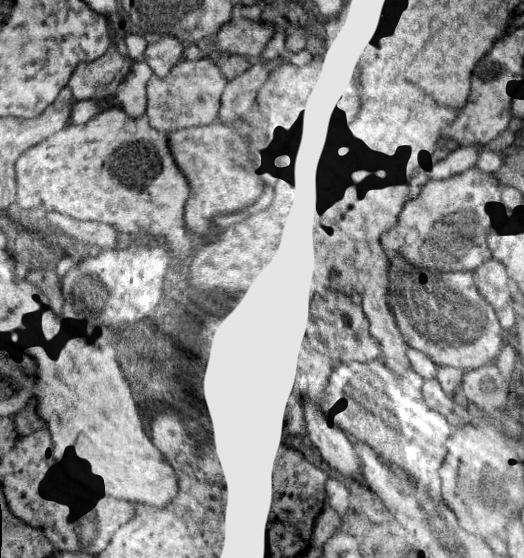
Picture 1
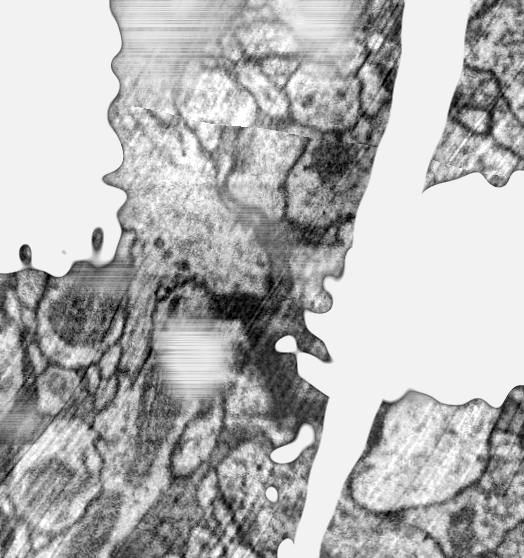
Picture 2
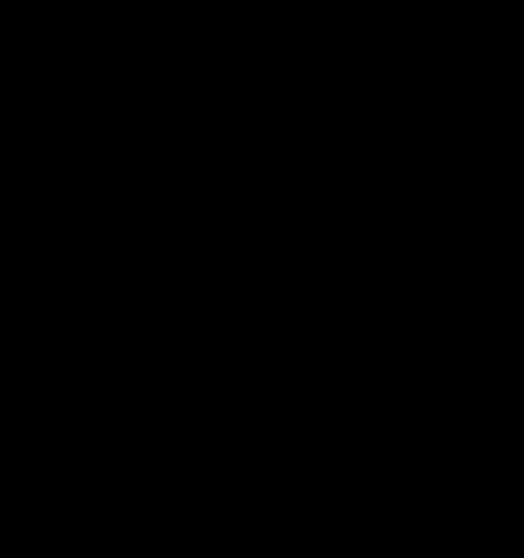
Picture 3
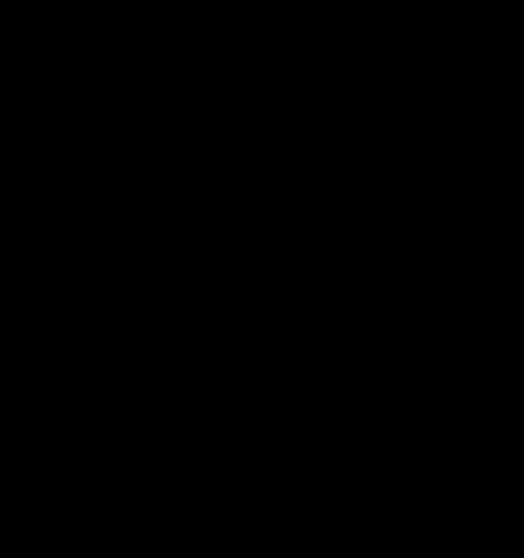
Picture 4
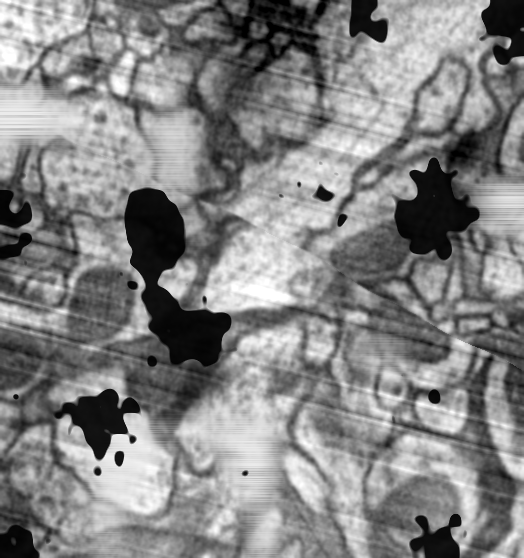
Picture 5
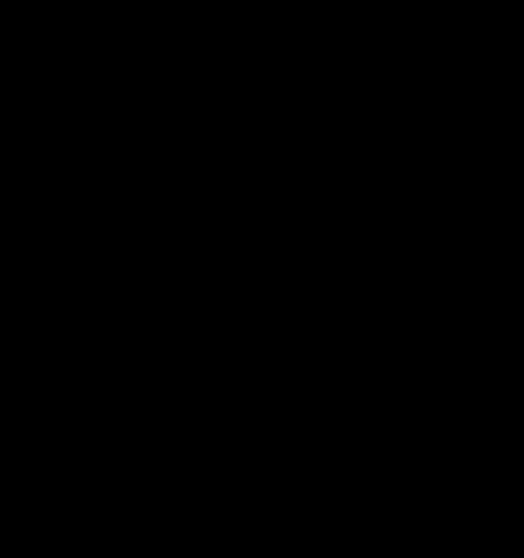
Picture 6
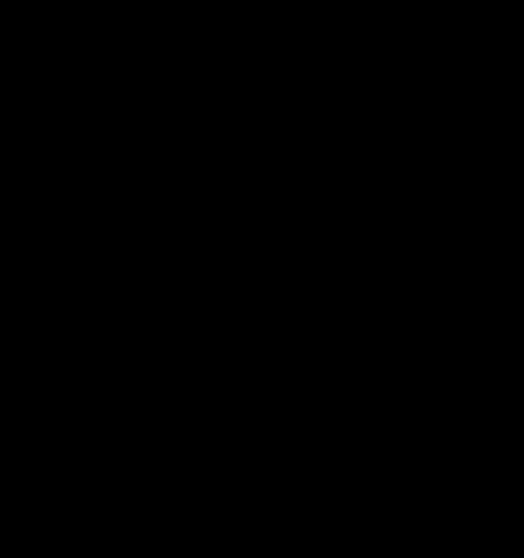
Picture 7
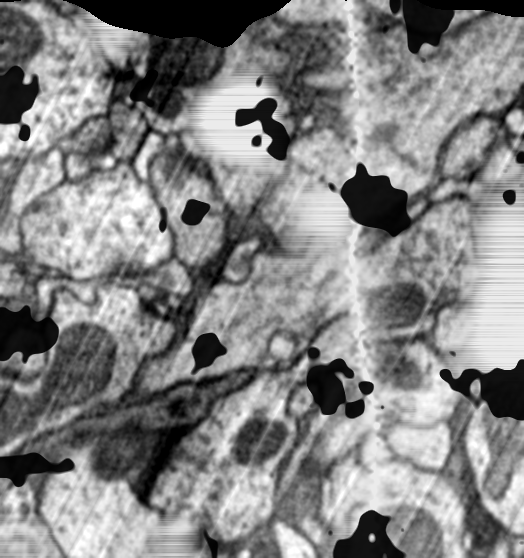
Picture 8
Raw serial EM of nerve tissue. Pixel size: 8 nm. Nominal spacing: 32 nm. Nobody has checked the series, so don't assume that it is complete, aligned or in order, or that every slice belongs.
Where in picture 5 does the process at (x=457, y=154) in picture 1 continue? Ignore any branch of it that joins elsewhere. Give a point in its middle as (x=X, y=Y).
(x=417, y=145)

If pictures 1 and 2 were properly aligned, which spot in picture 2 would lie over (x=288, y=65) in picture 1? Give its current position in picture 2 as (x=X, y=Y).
(x=220, y=70)

